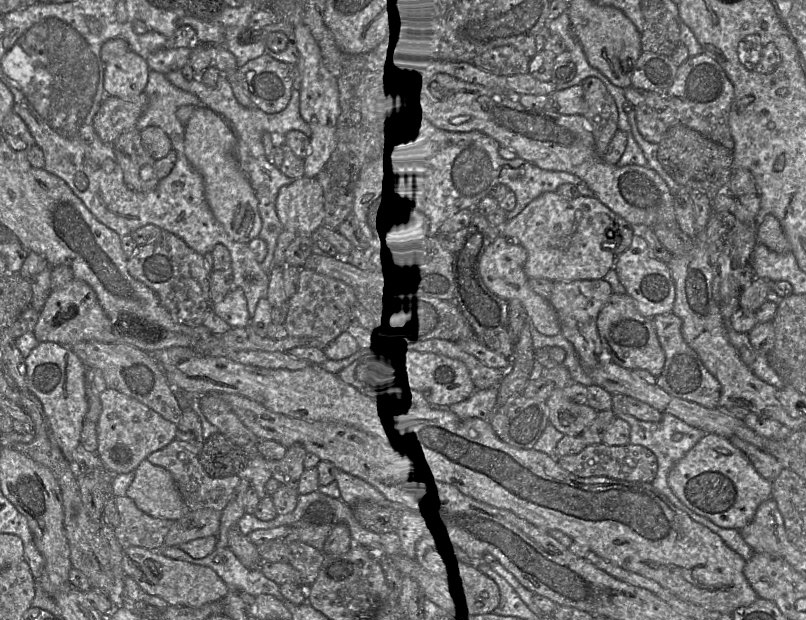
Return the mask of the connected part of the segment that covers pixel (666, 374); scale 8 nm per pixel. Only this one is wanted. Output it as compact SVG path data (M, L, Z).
M670 312L656 315L652 321L665 353L665 364L661 374L657 377L656 384L672 396L695 402L706 408L717 408L721 396L721 384L684 340L681 332L681 319Z

